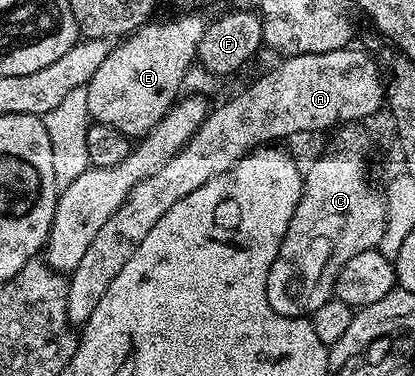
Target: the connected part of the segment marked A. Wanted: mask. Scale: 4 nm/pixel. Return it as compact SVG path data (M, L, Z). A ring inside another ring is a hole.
M347 47L336 51L323 53L301 53L295 57L287 56L271 73L258 77L247 89L239 91L235 97L227 99L223 105L218 105L207 112L204 123L188 139L188 143L160 169L156 175L144 179L124 199L120 211L100 227L96 239L88 243L88 251L84 251L84 259L80 259L74 272L68 277L68 319L70 324L81 327L86 320L96 311L100 299L104 299L104 291L112 284L112 279L120 275L124 263L132 259L136 247L140 247L140 239L156 227L156 222L164 216L164 211L169 211L173 205L180 203L184 195L192 195L196 187L204 187L208 179L216 179L216 175L224 175L233 169L241 157L253 149L265 146L267 143L278 143L281 137L290 137L293 133L322 133L325 129L333 130L343 123L362 123L365 117L370 117L384 105L384 81L378 78L378 65L362 49Z

